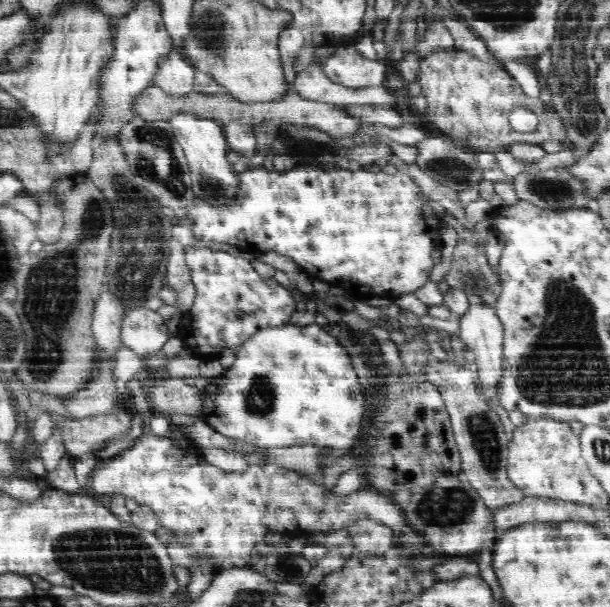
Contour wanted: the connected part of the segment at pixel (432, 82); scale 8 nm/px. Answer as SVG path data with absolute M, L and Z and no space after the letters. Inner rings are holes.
M456 46L429 52L420 61L417 82L428 104L423 119L432 122L440 132L452 137L469 152L498 153L509 151L512 143L541 145L545 140L567 140L566 129L557 113L552 108L545 108L539 98L526 96L504 67L493 62L482 62ZM518 107L529 108L538 115L540 122L532 132L518 132L510 126L509 114Z

